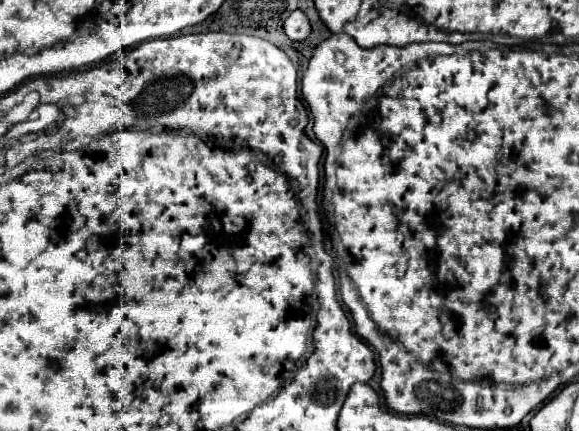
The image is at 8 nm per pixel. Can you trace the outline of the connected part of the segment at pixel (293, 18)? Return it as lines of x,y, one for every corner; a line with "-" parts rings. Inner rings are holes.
301,10
291,12
291,16
285,20
285,34
291,40
305,40
309,32
311,32
311,26
309,26
307,16

